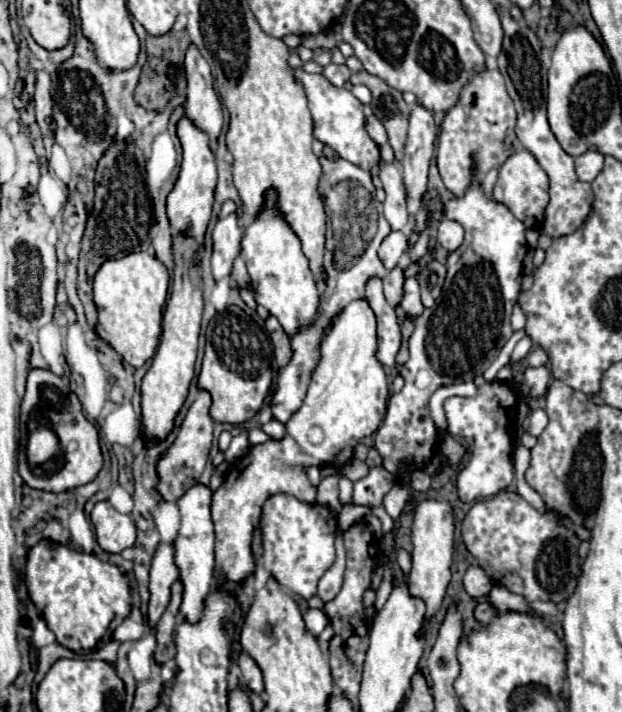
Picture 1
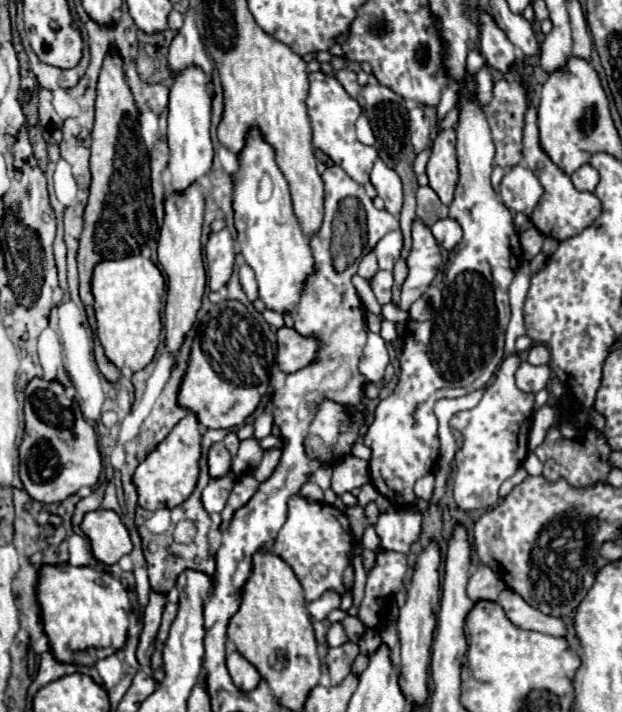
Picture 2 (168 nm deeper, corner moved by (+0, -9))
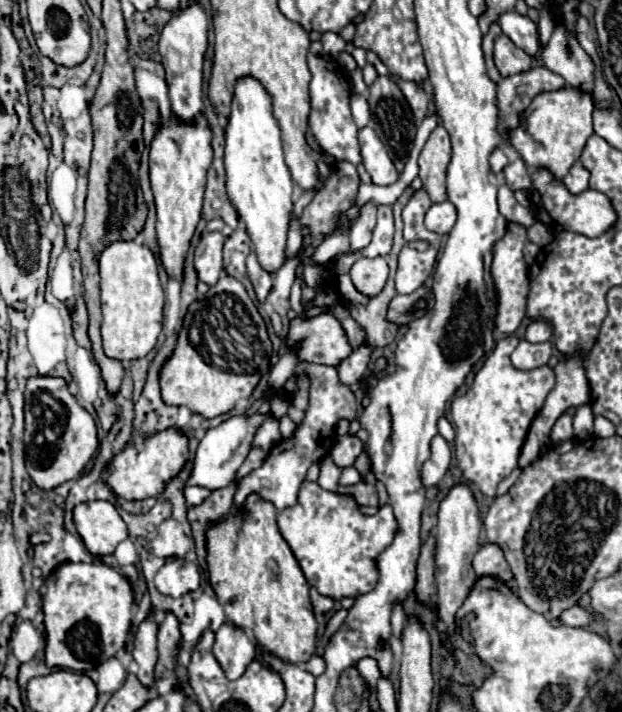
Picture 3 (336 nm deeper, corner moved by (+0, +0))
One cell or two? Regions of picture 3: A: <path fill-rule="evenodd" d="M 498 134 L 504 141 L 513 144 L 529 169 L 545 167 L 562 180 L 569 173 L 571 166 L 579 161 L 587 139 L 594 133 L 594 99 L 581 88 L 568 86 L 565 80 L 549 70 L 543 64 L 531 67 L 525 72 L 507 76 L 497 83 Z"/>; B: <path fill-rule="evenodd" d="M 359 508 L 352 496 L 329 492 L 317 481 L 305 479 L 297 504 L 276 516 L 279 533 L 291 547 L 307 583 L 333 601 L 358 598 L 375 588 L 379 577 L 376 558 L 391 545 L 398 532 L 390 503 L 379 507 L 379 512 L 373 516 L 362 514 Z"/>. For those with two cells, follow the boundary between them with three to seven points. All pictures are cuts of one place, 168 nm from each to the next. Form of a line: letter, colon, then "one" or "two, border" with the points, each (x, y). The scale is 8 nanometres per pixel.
A: two, border (565, 85), (556, 90), (541, 91), (522, 112), (520, 123), (507, 135), (508, 139)
B: one

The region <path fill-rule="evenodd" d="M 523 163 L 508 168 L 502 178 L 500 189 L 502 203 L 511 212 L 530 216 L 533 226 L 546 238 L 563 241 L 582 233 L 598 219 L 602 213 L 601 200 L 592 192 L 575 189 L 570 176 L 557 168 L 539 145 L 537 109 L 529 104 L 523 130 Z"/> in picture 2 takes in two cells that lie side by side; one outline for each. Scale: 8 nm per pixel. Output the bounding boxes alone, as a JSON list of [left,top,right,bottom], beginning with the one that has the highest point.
[[523,103,602,241],[497,163,541,216]]

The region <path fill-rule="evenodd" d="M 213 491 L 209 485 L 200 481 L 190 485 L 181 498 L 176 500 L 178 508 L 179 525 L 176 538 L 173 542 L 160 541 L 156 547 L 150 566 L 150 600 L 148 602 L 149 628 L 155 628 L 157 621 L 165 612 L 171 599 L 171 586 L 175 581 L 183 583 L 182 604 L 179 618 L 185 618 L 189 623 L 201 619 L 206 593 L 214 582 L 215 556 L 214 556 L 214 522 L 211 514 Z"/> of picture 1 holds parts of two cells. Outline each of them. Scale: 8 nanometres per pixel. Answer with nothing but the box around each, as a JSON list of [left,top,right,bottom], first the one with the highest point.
[[173,481,215,623],[148,541,180,628]]

